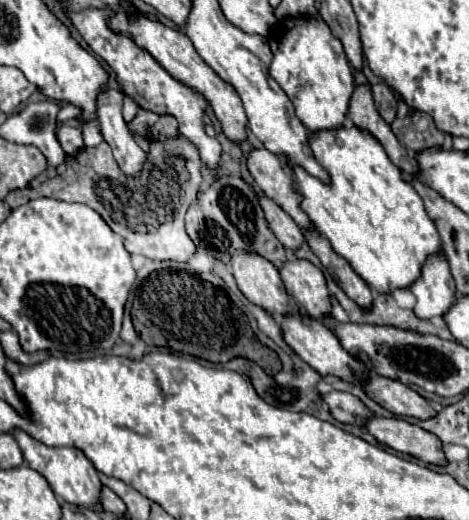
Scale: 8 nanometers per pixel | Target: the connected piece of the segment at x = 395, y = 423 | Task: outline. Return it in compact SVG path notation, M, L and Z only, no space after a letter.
M371 418L367 424L367 430L389 448L397 452L411 454L413 458L425 462L425 464L437 464L447 466L447 456L443 452L443 444L435 434L423 430L421 426L409 424L401 418Z

